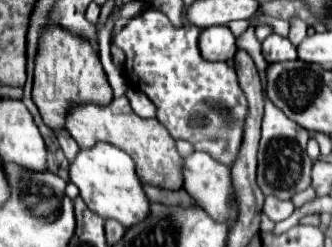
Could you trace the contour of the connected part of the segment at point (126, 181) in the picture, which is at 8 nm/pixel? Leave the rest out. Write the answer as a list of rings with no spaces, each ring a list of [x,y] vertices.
[[[98,143],[94,149],[80,151],[70,165],[70,181],[80,189],[80,197],[90,211],[100,215],[102,219],[120,221],[126,229],[138,225],[150,213],[150,203],[134,171],[132,157],[108,143]]]

